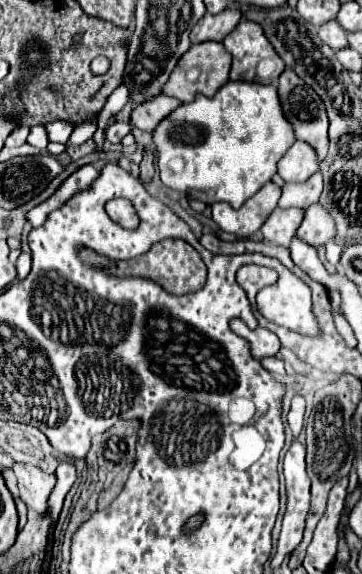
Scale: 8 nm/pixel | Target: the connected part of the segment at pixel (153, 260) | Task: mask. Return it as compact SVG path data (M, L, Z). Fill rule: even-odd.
M178 239L160 241L160 243L154 245L146 255L142 255L142 257L134 259L134 261L128 261L128 263L110 263L108 259L98 257L96 253L90 253L90 249L82 249L80 257L82 257L84 261L88 261L88 263L102 263L102 265L108 265L110 271L112 271L112 273L118 273L118 275L150 277L150 279L158 281L168 293L174 293L174 295L184 295L184 293L192 293L192 291L196 291L196 289L201 289L207 277L207 269L205 264L202 263L200 255L198 255L190 245L186 245L184 241L178 241ZM187 284L192 287L186 287Z

